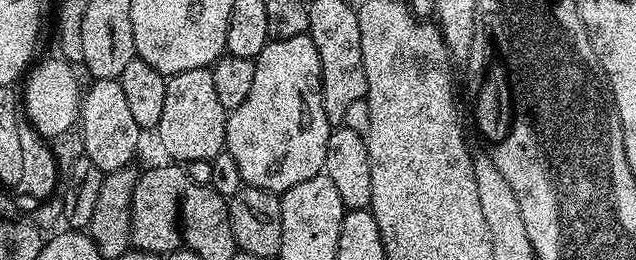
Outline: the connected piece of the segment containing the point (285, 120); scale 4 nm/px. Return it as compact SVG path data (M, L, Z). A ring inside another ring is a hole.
M296 35L292 39L280 39L279 41L271 39L267 41L264 51L260 51L260 55L253 58L253 62L256 67L256 76L252 78L252 87L248 90L248 99L244 99L244 103L240 103L240 107L229 110L226 119L225 152L227 154L230 153L235 167L238 168L239 175L243 177L241 180L245 184L266 189L269 193L281 195L288 192L292 187L296 187L296 183L304 183L304 179L312 179L326 168L326 144L330 138L332 126L329 119L324 115L322 64L320 63L320 55L316 53L316 43L312 43L312 39L308 35Z

